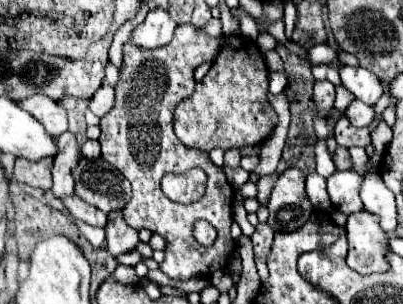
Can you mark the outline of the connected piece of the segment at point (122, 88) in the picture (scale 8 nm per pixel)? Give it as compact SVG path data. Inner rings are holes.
M183 24L177 26L173 40L161 48L139 50L137 46L125 46L123 66L115 86L115 106L99 124L101 156L133 186L133 196L123 208L123 218L131 228L147 228L165 238L165 260L159 264L159 270L173 280L191 280L211 276L215 270L225 270L235 252L235 242L231 238L233 194L223 168L217 168L205 152L183 146L173 132L173 110L193 92L195 68L205 60L215 58L221 50L221 42L223 36L211 38L203 28ZM195 167L203 168L207 174L207 190L201 200L193 204L177 204L163 196L159 184L161 176ZM199 220L207 220L217 230L217 240L209 248L201 246L193 236L193 226Z

